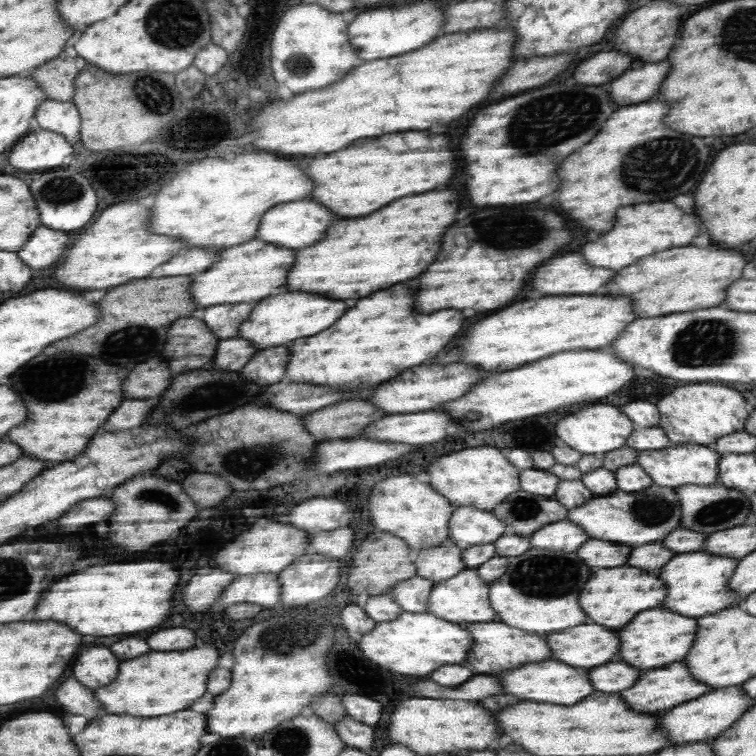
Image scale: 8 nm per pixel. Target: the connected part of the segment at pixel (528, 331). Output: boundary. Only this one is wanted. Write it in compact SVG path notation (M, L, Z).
M546 296L524 300L468 326L462 334L462 344L458 346L462 352L460 362L492 372L512 370L556 352L604 348L610 346L634 318L630 302L614 296Z

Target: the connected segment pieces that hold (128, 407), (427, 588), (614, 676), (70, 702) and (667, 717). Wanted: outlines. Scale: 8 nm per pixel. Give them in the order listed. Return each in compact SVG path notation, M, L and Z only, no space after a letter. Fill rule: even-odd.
M125 399L121 406L118 412L114 412L114 416L110 416L110 424L106 424L102 432L118 432L142 426L150 414L150 408L156 406L156 399Z
M420 574L412 579L403 580L394 586L389 595L397 601L406 612L423 613L429 611L430 594L433 594L433 580Z
M624 662L604 664L602 668L590 670L590 680L594 680L594 688L602 692L620 692L624 688L630 688L630 684L634 684L638 676L640 676L640 670Z
M76 678L64 680L56 690L54 690L56 700L64 706L64 710L74 712L74 714L84 714L88 720L104 714L104 710L98 706L94 694L90 688L82 686Z
M741 686L728 688L716 688L708 691L698 700L684 702L670 712L662 714L662 728L666 728L666 736L670 736L670 746L680 744L692 744L692 742L704 742L706 738L714 738L722 734L726 728L738 721L744 711L752 707L752 700L742 692Z

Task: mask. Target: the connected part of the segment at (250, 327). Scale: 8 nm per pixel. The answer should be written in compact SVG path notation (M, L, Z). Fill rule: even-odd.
M282 292L278 296L260 300L252 308L250 316L240 324L237 338L254 344L260 350L272 348L272 346L282 346L296 338L314 336L314 334L326 330L344 314L344 310L346 310L346 306L342 300L330 300L330 298L324 300L324 296L306 294L306 292Z

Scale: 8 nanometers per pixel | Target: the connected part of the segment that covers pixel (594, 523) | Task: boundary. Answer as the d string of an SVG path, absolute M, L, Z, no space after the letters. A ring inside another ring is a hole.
M652 483L644 491L629 493L618 490L611 494L612 496L600 496L581 507L569 509L570 522L578 524L590 538L632 544L632 546L661 541L670 530L678 526L678 522L682 522L681 498L674 492L674 488ZM644 518L646 518L646 524L644 524Z

